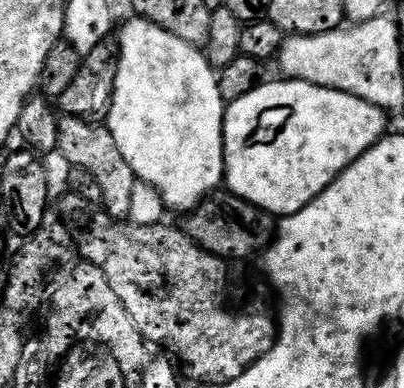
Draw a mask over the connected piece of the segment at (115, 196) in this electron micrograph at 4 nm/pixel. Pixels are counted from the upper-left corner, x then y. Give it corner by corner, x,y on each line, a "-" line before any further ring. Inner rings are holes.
60,117
58,153
63,154
69,165
84,170
99,185
99,190
103,193
101,206
109,217
130,219
130,205
133,204
133,188
137,179
125,156
121,156
117,143
107,131
106,125
96,124
86,118

